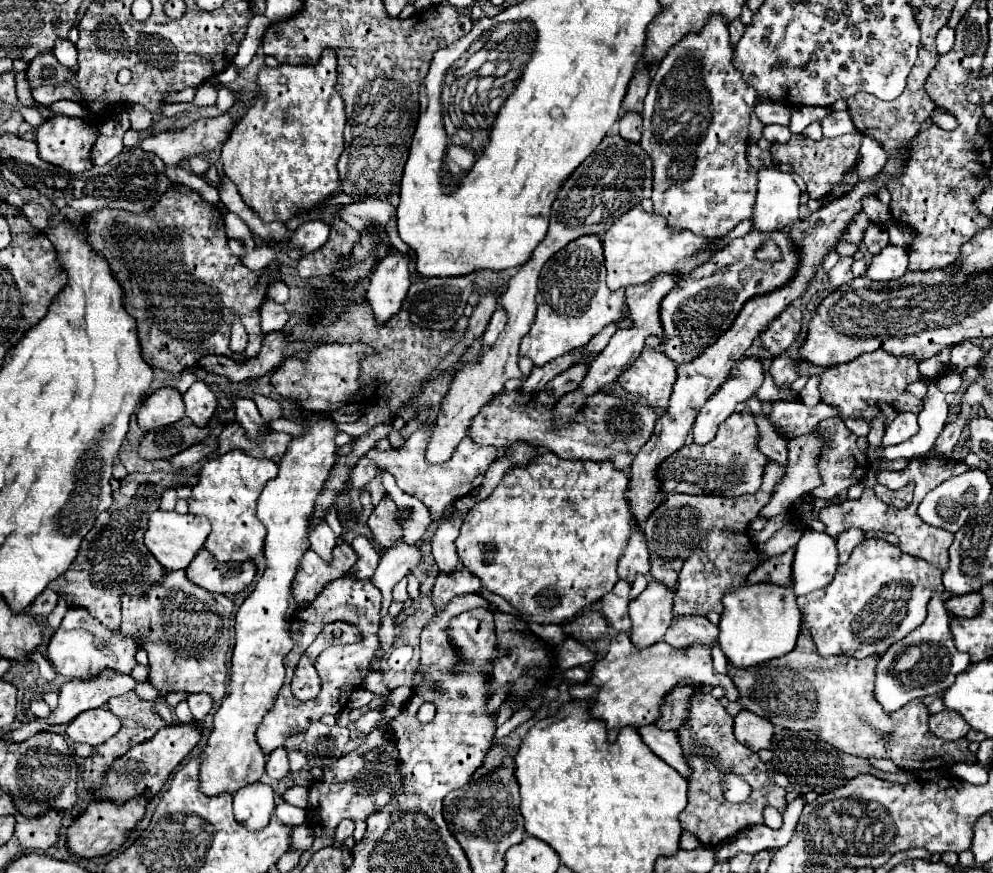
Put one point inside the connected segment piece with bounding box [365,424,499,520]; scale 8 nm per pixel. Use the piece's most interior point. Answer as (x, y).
(437, 485)

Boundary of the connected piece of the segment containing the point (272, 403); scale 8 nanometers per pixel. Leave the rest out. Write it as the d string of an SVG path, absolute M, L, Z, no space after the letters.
M253 394L251 398L255 400L255 404L257 404L257 408L259 408L259 412L261 412L261 416L263 416L263 420L265 420L265 422L285 418L283 408L281 408L281 404L279 404L277 400L271 400L271 398L261 396L261 394Z

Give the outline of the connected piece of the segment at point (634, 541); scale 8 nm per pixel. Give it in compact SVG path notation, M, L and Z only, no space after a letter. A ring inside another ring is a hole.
M631 520L631 536L617 564L617 574L619 578L633 582L635 574L647 574L647 572L649 572L649 554L645 546L645 536L637 526L637 522Z

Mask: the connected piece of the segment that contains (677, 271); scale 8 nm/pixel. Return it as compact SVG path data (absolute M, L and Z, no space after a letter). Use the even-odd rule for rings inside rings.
M641 206L625 212L611 228L601 236L603 252L605 252L605 268L607 268L607 286L609 290L627 288L635 284L645 284L653 276L669 274L677 278L689 276L697 266L705 264L713 254L725 248L731 240L745 236L751 230L751 222L745 220L735 226L727 236L719 242L711 242L707 238L695 236L689 230L673 230L667 226L667 220L659 214L649 214Z

